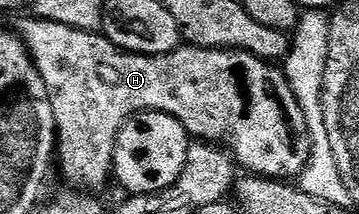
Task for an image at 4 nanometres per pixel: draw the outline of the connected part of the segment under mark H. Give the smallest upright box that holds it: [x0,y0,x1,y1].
[17,16,311,192]

